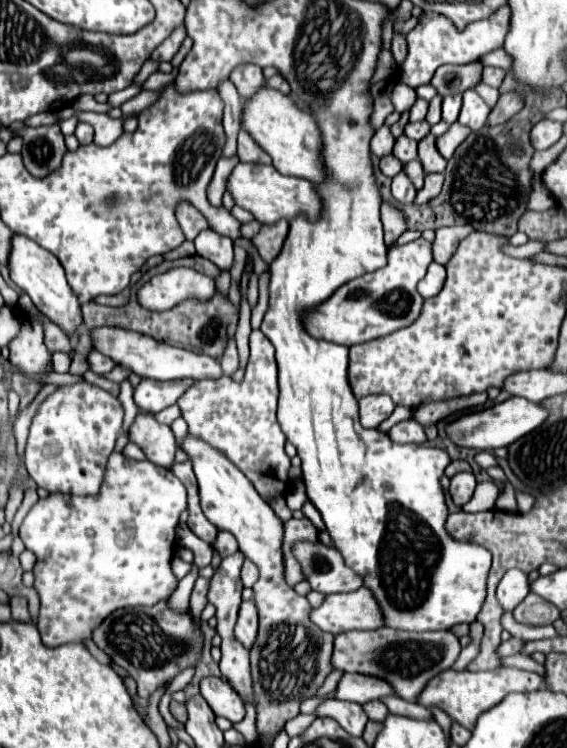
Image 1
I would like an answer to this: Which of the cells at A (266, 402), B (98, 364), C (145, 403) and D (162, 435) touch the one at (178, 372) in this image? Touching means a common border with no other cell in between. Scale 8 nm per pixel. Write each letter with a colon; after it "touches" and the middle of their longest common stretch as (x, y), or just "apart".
A: touches (210, 378)
B: touches (105, 356)
C: touches (169, 379)
D: apart

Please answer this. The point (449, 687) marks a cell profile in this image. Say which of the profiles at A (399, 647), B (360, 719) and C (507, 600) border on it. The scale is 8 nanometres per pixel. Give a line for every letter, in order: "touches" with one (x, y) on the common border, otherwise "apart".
A: touches (428, 681)
B: apart
C: apart

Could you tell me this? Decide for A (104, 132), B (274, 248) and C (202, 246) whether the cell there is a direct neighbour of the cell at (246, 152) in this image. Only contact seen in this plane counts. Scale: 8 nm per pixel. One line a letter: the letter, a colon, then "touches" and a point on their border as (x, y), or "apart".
A: apart
B: apart
C: apart

